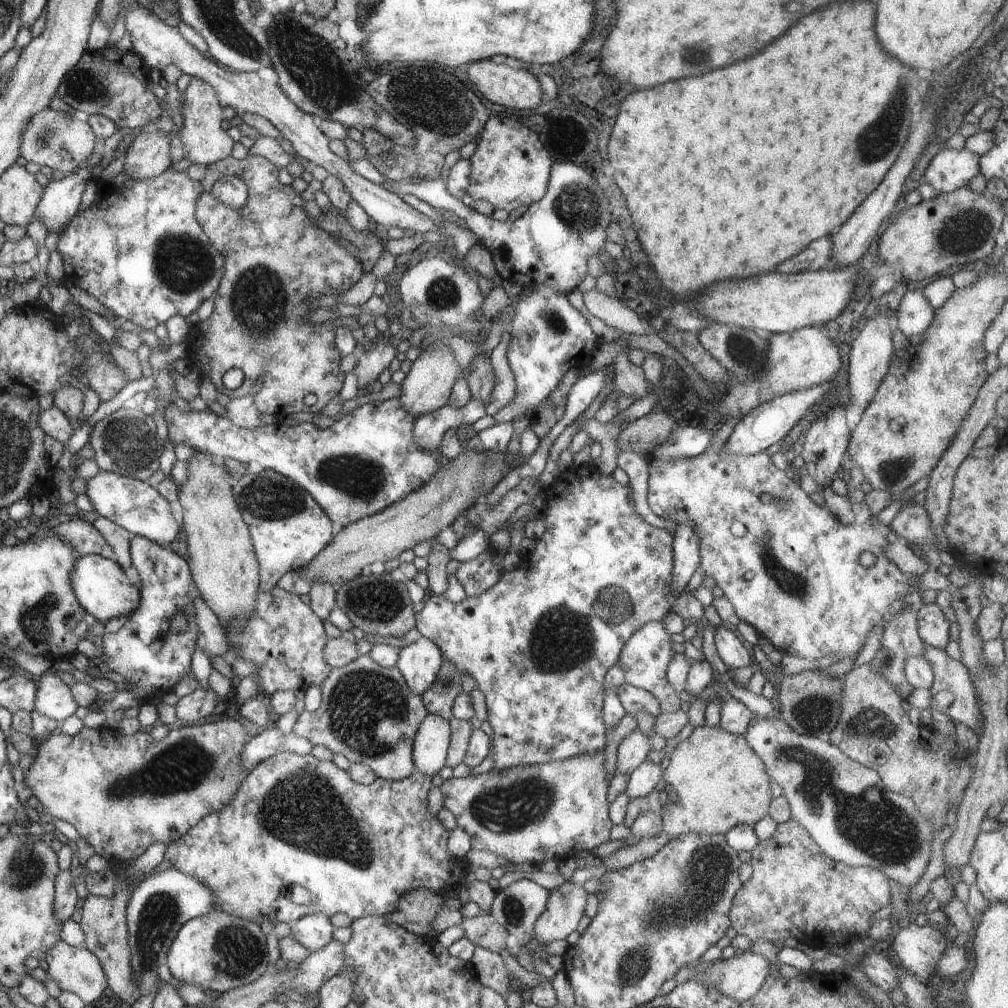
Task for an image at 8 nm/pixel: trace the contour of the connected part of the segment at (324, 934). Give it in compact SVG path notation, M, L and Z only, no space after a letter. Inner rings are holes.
M314 913L303 916L289 923L290 936L294 937L308 951L314 952L324 948L333 940L335 926L329 916L324 913Z

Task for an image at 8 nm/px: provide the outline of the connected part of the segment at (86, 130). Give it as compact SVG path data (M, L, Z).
M48 107L30 119L28 127L25 128L24 138L21 140L21 156L28 162L48 166L53 171L58 169L60 172L72 172L79 168L94 150L97 136L94 136L92 129L90 124L78 122L78 118Z

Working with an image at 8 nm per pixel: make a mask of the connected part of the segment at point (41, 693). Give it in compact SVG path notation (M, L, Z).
M56 673L39 678L35 710L48 718L61 722L78 710L70 687Z

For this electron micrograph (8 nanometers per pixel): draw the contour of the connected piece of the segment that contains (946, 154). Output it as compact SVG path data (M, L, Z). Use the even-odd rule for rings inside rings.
M965 146L960 150L940 150L926 168L924 182L930 183L940 193L968 188L970 180L980 172L980 159Z

